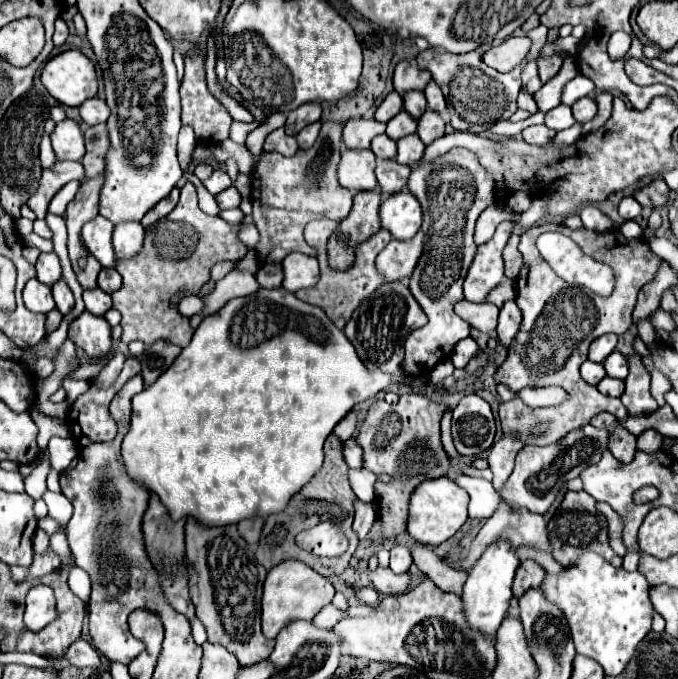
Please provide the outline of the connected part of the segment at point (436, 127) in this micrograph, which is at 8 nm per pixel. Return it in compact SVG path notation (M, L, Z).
M426 109L424 115L418 119L418 131L416 133L422 139L422 143L430 145L434 139L444 135L444 121L442 121L442 117L436 111Z

